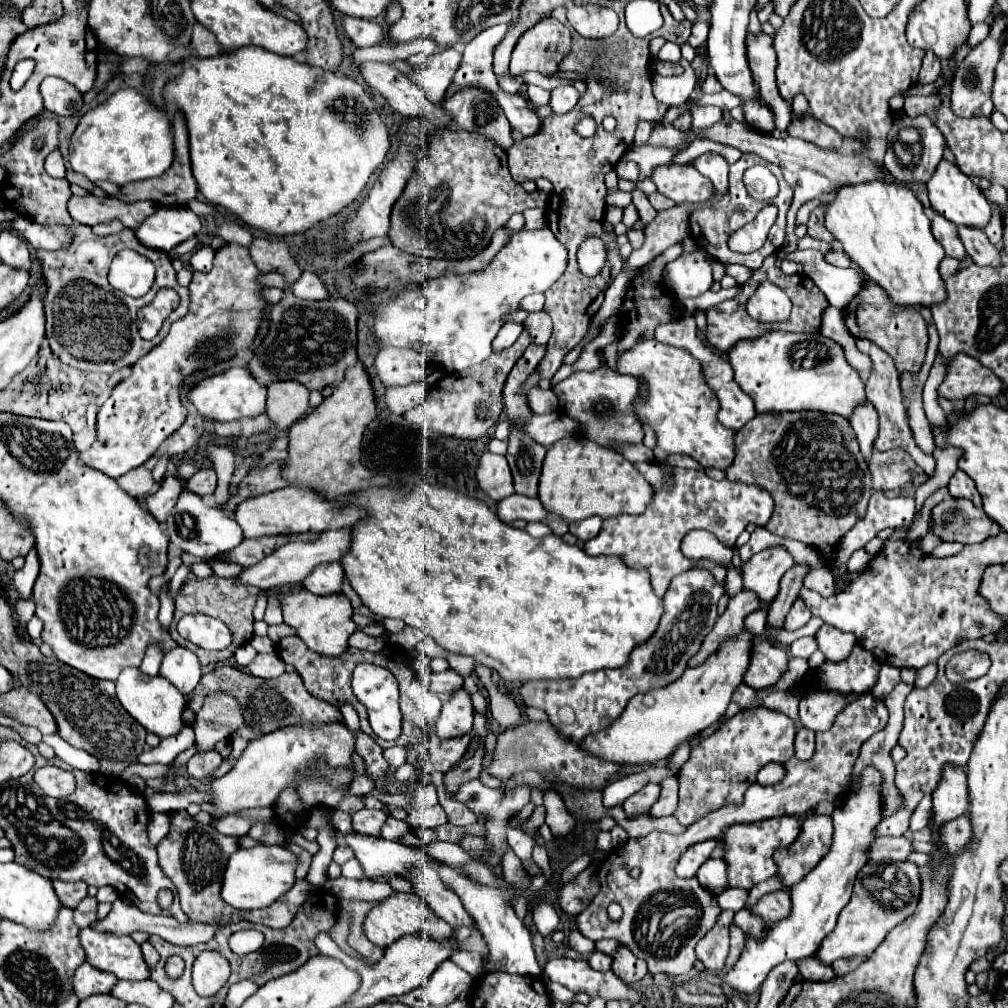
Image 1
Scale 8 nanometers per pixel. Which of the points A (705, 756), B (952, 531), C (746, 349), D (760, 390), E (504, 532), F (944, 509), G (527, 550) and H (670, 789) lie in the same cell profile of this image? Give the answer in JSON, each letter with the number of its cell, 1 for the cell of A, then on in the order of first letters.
{"A":1,"B":2,"C":3,"D":3,"E":4,"F":2,"G":4,"H":5}

